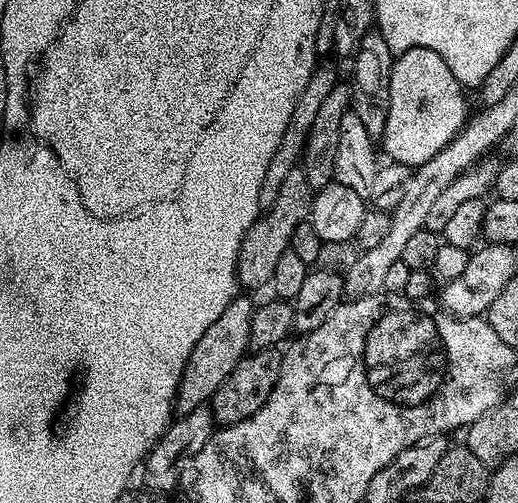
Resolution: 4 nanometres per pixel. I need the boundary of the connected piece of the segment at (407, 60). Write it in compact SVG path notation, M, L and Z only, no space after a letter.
M409 48L394 59L387 91L389 120L385 120L381 150L393 162L414 168L433 160L449 140L459 135L469 117L463 99L465 88L449 72L449 64L429 48Z

